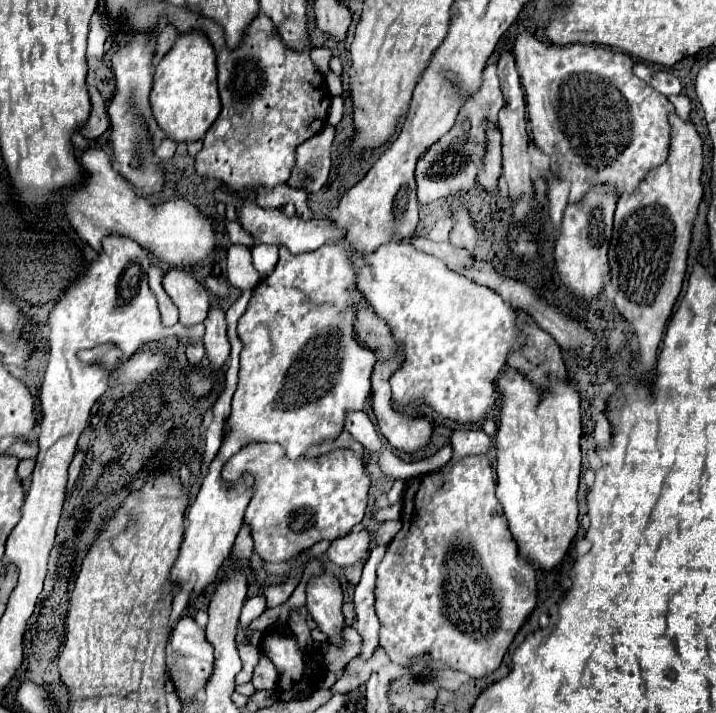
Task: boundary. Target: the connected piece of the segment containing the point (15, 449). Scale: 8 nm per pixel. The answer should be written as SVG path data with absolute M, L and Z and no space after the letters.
M14 440L14 444L8 448L6 454L12 454L16 458L36 458L38 454L38 444L30 440Z

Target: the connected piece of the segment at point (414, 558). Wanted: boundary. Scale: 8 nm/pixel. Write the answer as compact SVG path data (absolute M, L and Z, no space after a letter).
M478 454L478 456L464 456L460 460L452 460L450 468L440 470L440 472L430 472L424 476L416 476L410 482L406 482L404 488L404 498L402 498L402 528L400 532L390 540L386 554L382 562L376 568L376 588L374 588L374 598L376 598L376 614L380 618L380 646L386 650L388 658L396 664L406 666L410 660L416 660L420 656L430 658L430 668L452 668L470 674L472 678L486 676L494 672L502 656L506 654L510 642L514 640L516 632L522 628L526 618L532 614L536 606L536 568L530 564L530 560L522 558L518 554L518 544L510 534L506 516L502 512L502 506L494 494L496 490L496 478L494 478L494 468L488 460L488 456Z

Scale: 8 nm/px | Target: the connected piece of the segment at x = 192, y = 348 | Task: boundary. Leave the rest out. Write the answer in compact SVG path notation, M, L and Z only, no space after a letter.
M188 344L186 346L186 358L192 366L200 366L202 358L204 358L204 346L196 346L196 344Z

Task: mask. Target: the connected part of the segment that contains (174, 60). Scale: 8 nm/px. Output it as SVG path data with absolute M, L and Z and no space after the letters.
M190 30L178 36L172 50L160 60L154 74L150 104L160 130L176 142L200 140L220 114L216 88L216 52L204 32Z

